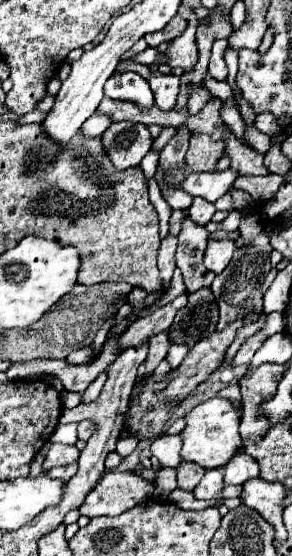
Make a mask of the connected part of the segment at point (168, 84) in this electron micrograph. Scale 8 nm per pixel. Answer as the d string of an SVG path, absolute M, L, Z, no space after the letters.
M127 60L120 61L115 71L120 73L136 71L141 77L145 77L145 81L149 81L149 87L153 89L155 105L159 109L169 111L175 107L175 99L179 95L179 77L163 75L159 71L151 71L146 65Z

